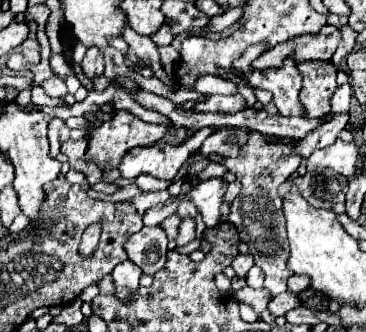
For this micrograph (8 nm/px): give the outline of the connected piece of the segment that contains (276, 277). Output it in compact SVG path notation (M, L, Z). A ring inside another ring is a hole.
M249 132L249 140L241 154L223 162L227 170L233 172L243 184L241 194L231 202L227 220L237 228L239 238L249 246L255 264L265 272L265 288L271 296L287 292L287 278L293 276L293 272L287 268L289 242L285 238L285 214L281 212L283 200L277 196L277 188L297 170L299 162L301 158L293 152L293 144L269 142L259 132Z

